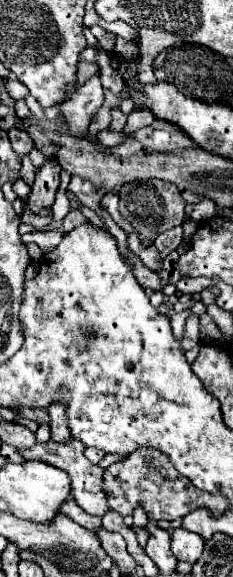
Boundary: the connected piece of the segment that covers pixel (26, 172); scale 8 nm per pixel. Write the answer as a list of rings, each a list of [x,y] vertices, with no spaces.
[[[25,156],[21,162],[21,180],[25,180],[25,184],[29,184],[29,186],[35,180],[35,166],[31,164],[29,156]]]

